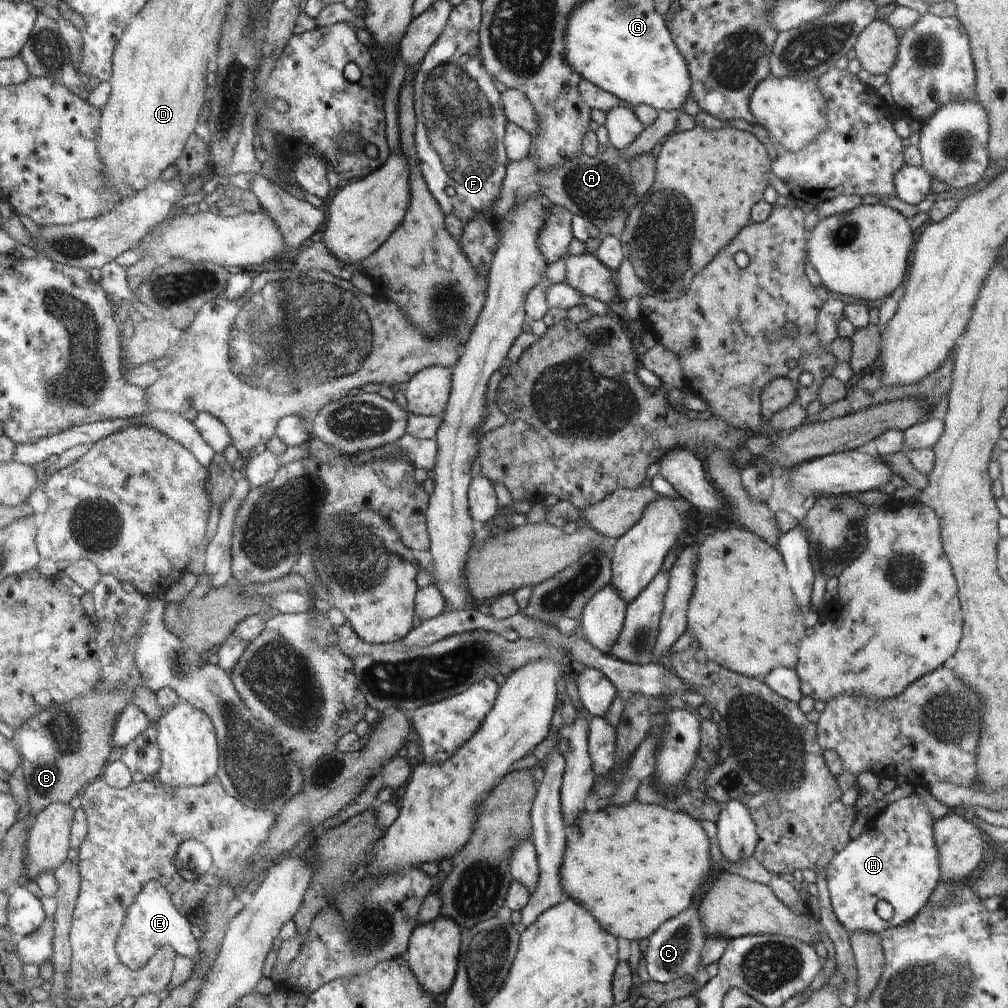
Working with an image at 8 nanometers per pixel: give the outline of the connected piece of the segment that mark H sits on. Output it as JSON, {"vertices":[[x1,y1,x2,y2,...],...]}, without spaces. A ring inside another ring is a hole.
{"vertices":[[916,793,907,798,896,798,866,822,866,830,829,861,826,868,826,886,836,919,852,932,870,932,879,935,882,930,906,924,931,899,932,892,942,880,938,866,938,848,934,844,934,818,928,812,926,802],[884,900,892,906,894,914,890,920,881,920,876,914,876,904]]}

